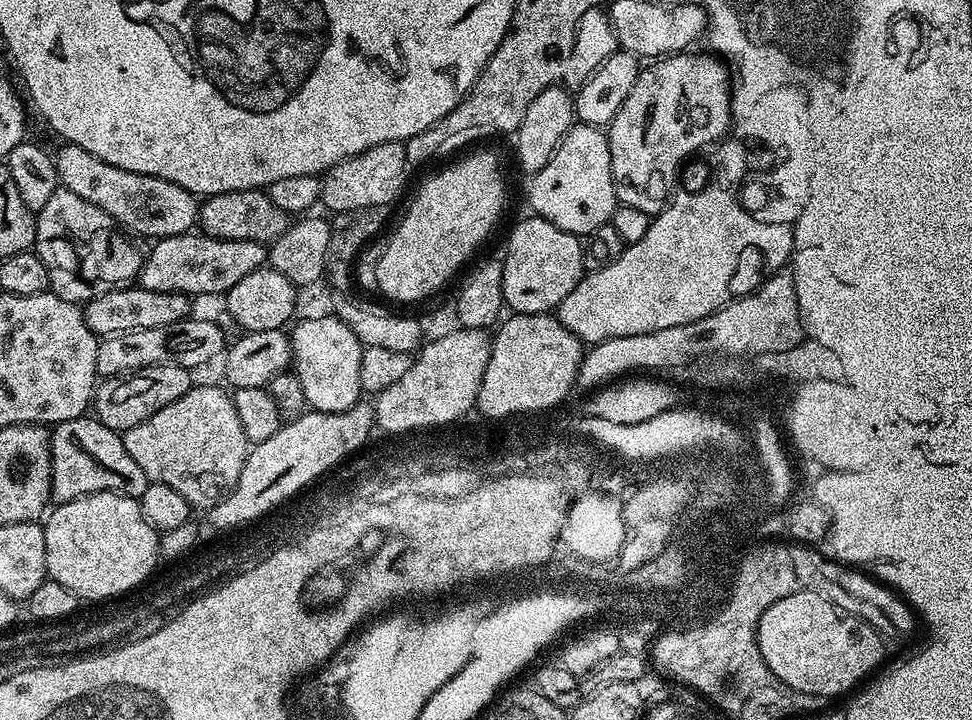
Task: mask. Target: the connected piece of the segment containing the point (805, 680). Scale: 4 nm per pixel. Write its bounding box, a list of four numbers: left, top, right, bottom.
[756,590,886,698]

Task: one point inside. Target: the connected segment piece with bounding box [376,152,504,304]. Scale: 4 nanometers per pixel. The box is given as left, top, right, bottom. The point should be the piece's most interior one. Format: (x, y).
(453, 212)

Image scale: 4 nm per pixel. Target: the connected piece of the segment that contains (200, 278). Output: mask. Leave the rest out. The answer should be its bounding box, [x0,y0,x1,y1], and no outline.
[138,234,269,298]

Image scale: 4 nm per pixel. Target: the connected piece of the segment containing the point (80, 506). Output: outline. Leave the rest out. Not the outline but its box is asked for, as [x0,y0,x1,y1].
[42,492,158,602]

